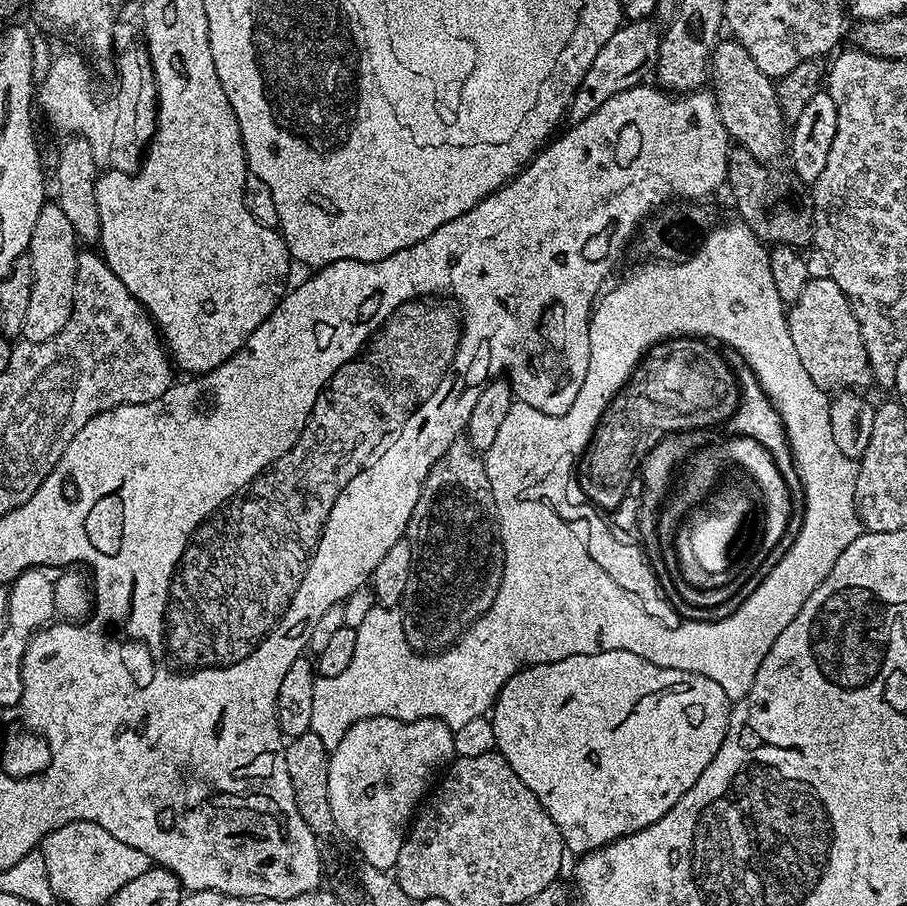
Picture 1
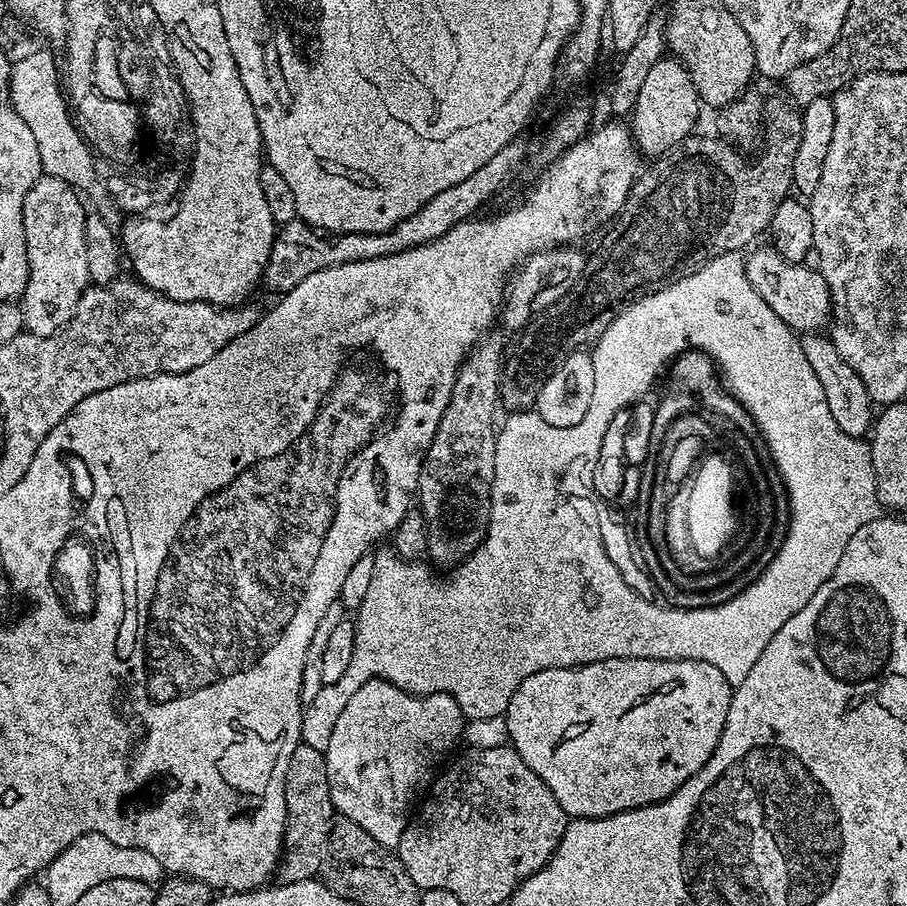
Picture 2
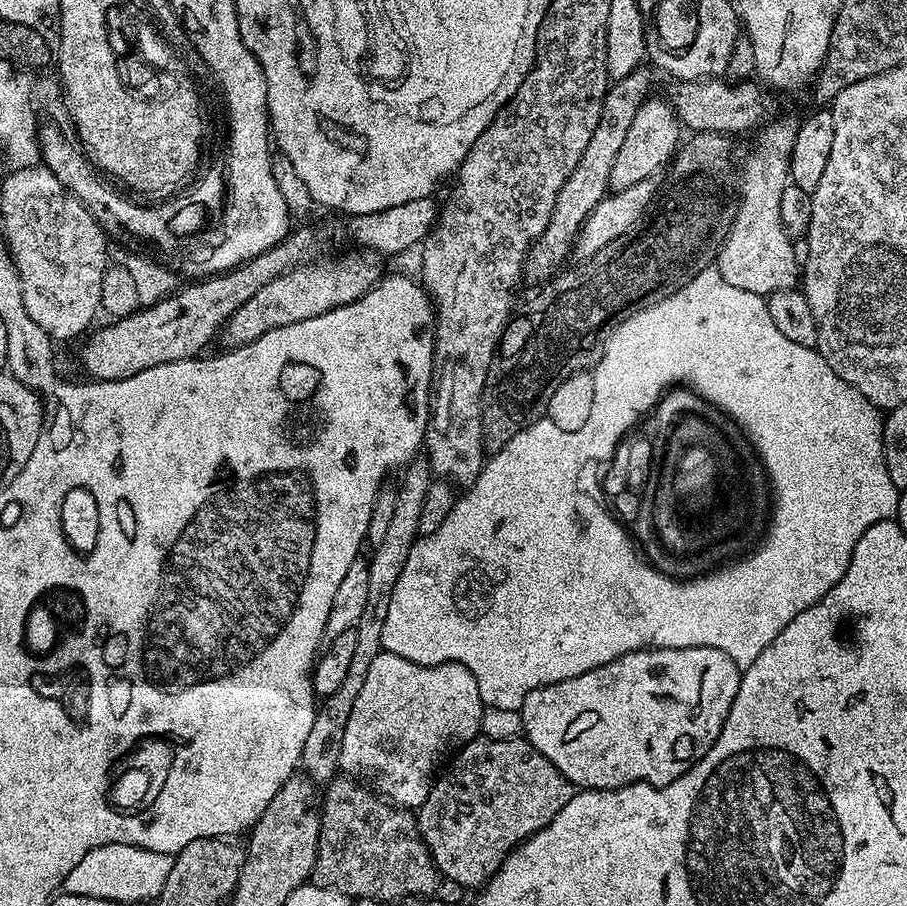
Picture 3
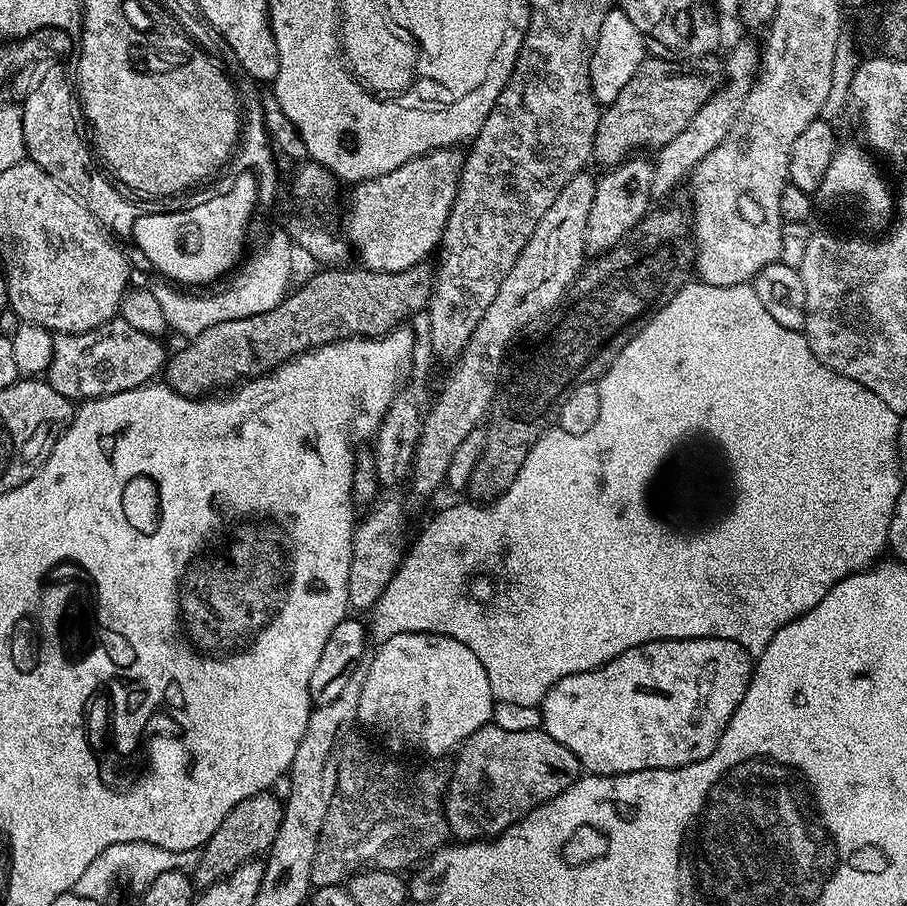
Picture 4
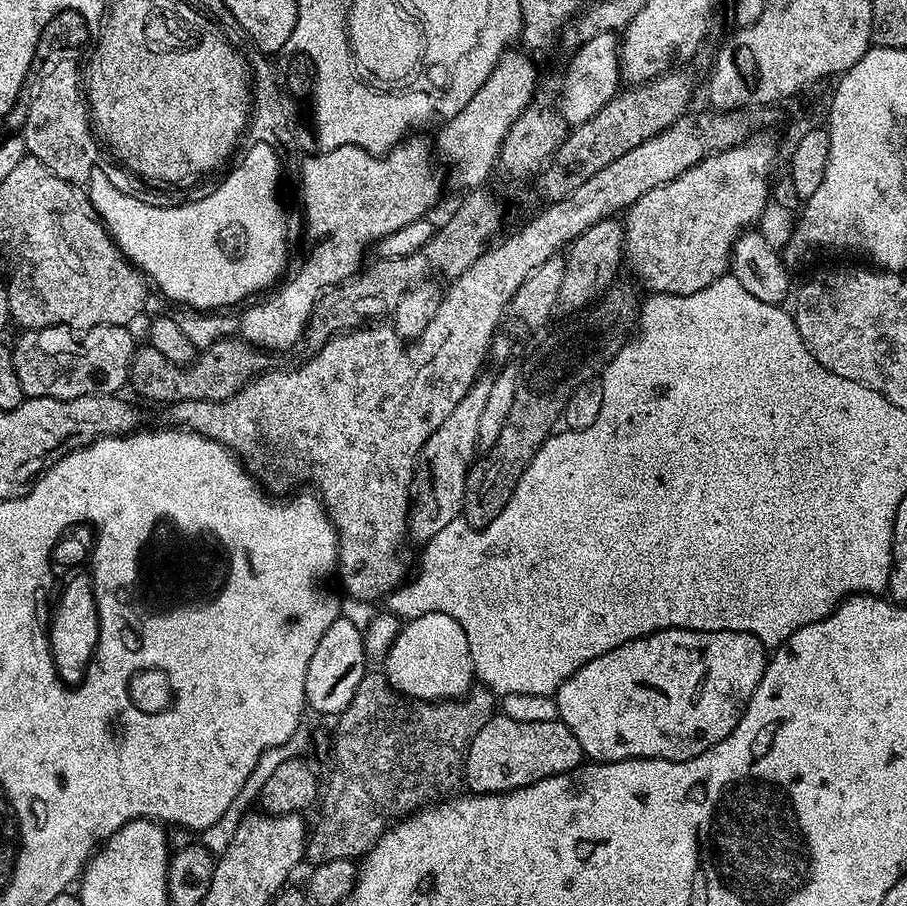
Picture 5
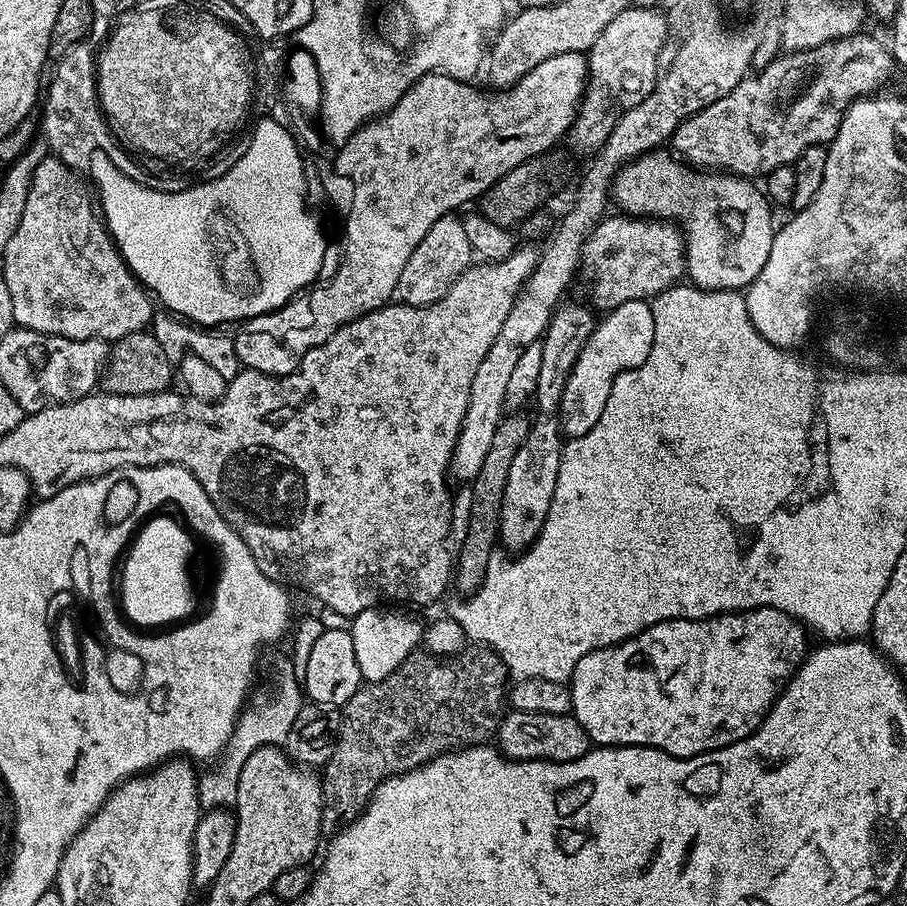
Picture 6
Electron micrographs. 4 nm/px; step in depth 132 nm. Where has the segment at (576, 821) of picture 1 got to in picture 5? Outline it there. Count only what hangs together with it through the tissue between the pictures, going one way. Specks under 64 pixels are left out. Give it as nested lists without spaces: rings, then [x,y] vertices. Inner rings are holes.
[[[667,628],[634,638],[586,662],[554,693],[558,718],[570,726],[589,761],[609,764],[615,760],[689,760],[722,742],[738,726],[764,673],[764,643],[749,632],[699,632]]]

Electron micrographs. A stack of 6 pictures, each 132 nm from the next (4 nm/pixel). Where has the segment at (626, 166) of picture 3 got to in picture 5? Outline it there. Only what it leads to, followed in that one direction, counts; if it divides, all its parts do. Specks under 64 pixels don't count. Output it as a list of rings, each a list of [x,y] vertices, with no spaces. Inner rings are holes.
[[[609,218],[590,226],[586,234],[573,240],[564,256],[562,286],[558,290],[556,307],[562,313],[576,314],[593,305],[609,288],[617,283],[624,258],[624,225],[619,219]]]

